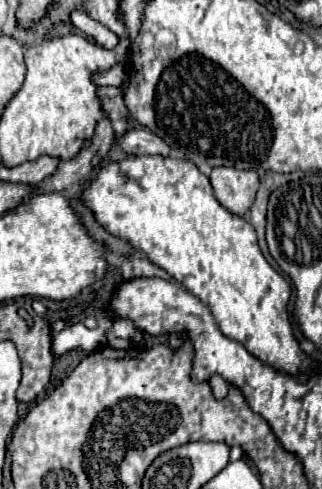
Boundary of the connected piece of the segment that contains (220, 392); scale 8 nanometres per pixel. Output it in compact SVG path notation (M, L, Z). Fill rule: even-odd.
M212 377L208 383L210 383L212 393L214 393L216 399L224 399L228 395L228 383L222 377Z

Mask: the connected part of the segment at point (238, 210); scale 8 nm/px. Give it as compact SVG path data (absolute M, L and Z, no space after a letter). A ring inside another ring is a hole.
M214 167L210 173L214 197L232 213L246 215L258 191L258 173L234 167Z

